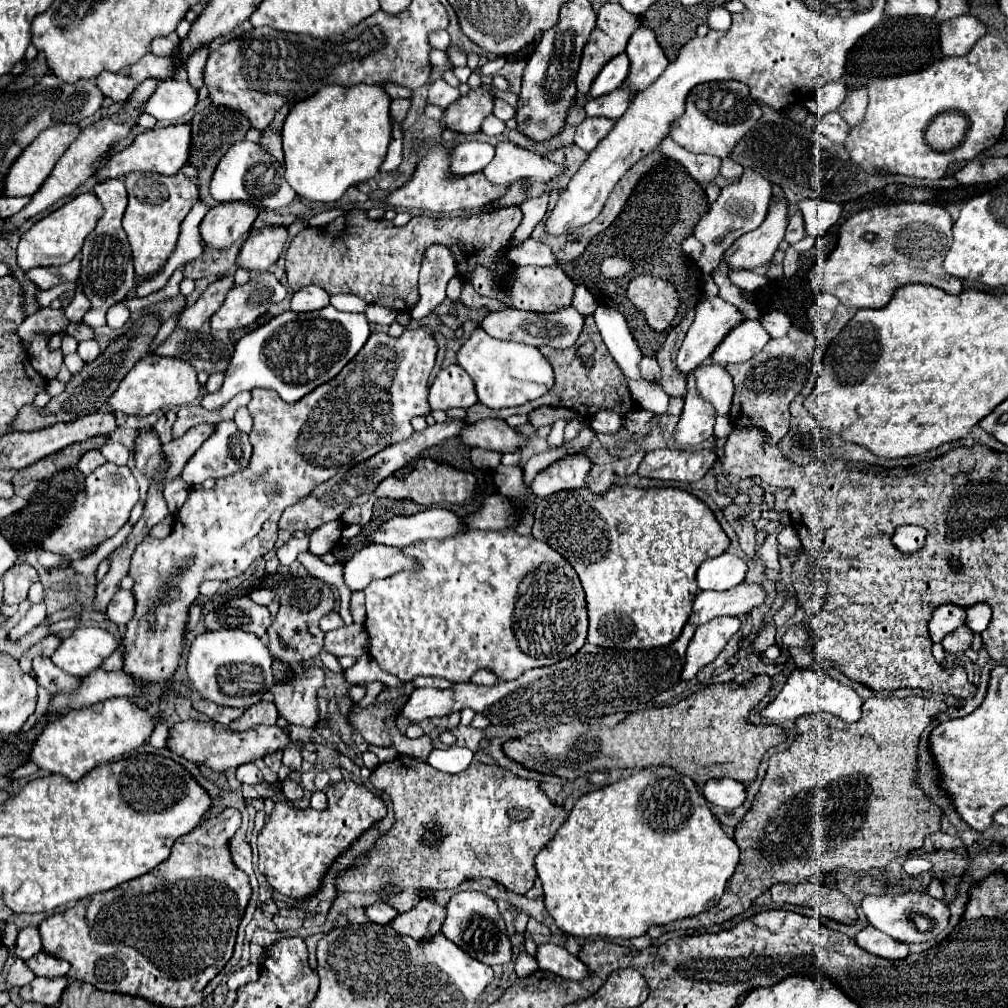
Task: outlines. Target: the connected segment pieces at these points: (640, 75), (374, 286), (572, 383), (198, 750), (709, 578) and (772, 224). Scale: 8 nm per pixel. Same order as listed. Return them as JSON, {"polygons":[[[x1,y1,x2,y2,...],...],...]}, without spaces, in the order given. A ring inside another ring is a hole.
{"polygons":[[[639,27,633,33,633,37,627,43,625,53,629,57,631,69,621,89,633,89,633,91,647,89,669,65,653,31,647,27]],[[519,207,495,209,489,215,473,217,443,217,431,219,425,215,413,217,405,227,395,227,387,219,371,219,363,209,351,209,345,213,345,233,339,237,327,235,321,227,307,227,297,237,293,237,285,253,285,271,289,287,293,291,305,285,317,285,329,295,353,293,367,303,383,305,395,311,409,311,419,299,417,275,423,251,433,243,447,245,455,259,459,277,465,281,473,267,485,265,493,267,495,275,505,277,511,263,501,257,503,249,509,247,509,239,517,225,521,223]],[[587,315,585,317,585,327,575,343,573,349,551,349,551,347,539,347,539,351,545,355,545,359,551,363,553,371,555,371,555,385,541,397,541,399,535,399,533,403,525,403,521,407,509,407,509,409,491,409,491,407,485,407,483,403,475,403,473,407,467,409,467,423,473,425,477,423,479,419,507,419,509,415,515,415,515,413,531,413,533,409,541,407,541,405,549,405,549,407,565,407,565,409,573,409,577,413,581,413,585,419,591,419,597,411,601,409,611,409,611,411,617,411,619,415,627,415,629,411,637,409,635,401,631,399,629,395,629,387,627,387,627,381,619,369,619,365,613,361,613,357,609,355,599,331,597,331,597,325,593,321,593,315],[591,341,595,345,595,353,593,353,593,367,591,369,585,369,585,365,581,363,581,357,577,355,577,349,579,345]],[[181,721,171,727,167,747,185,759,197,763,197,765,209,765,215,771,227,771,231,767,239,767,243,763,261,759,269,753,275,753,279,749,285,749,291,741,289,729,277,727,277,725,261,725,253,727,249,731,235,731,227,725,219,725,213,721]],[[723,553,701,563,697,571,697,587,699,591,727,591,743,583,745,571,747,563,741,557]],[[773,199,765,221,751,233,745,233,725,251,723,261,729,269,753,269,767,263,783,241,789,223,785,199]]]}

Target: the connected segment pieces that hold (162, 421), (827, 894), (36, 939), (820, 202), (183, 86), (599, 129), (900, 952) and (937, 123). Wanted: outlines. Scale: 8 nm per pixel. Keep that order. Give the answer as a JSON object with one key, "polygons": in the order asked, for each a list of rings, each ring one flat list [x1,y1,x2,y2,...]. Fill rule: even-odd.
{"polygons":[[[169,409,159,417,157,425,153,427,153,431,157,431,157,437,159,437,161,443,169,443,171,441,171,425,173,425,173,421,175,421,175,411]],[[777,883,771,887,771,897,775,903,791,903,791,905,803,905,817,909,823,917,829,917,833,921,853,925,857,921,855,905,851,899,837,889,827,889,825,885,815,883]],[[23,927,19,931,19,939,17,939,17,947,13,949,13,957,21,957,23,961,27,961,29,957,37,955,41,951,41,935,39,935,39,927]],[[803,199,797,203,797,209,803,215,805,231,811,237,825,235,841,217,841,205,827,199]],[[169,79,157,85,157,91,153,91,153,95,141,105,141,111,155,117,157,121,175,123,195,105,197,105,197,91,187,81,177,83]],[[587,117,575,131,575,145,581,147,583,151,593,151,599,141,611,131,613,121,603,119,603,117]],[[865,927,857,937,855,937,855,943,869,951,871,955,877,955,877,957,885,957,889,961,897,961,897,959,905,959,909,955,909,947,901,941,895,941,893,937,877,931,875,927]],[[945,111,937,115,933,123,929,123,925,129,925,141,935,151,951,151,957,147,957,143,961,143,961,139,965,139,967,129,969,123,959,111]]]}

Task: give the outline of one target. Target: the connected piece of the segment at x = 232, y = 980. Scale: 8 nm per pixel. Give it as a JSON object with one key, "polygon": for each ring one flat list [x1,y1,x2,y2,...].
{"polygon":[[251,963,251,965,243,967,243,969,233,971,231,977,229,977,229,981,227,981,227,987,229,987,231,991,237,991,239,987,243,987,243,985,247,985,247,983,257,981,257,977,259,977,259,965,253,965,253,963]]}

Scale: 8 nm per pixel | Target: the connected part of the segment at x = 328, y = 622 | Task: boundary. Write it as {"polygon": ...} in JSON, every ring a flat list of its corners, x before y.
{"polygon":[[329,613,329,615,325,615,323,619,321,619,321,629,327,633,327,631,333,631,333,629,339,629,339,627,343,627,345,623,343,623,343,619,341,619,341,615,339,613]]}

